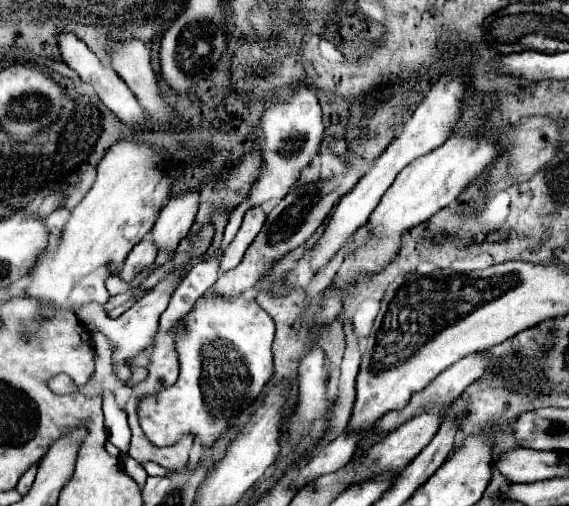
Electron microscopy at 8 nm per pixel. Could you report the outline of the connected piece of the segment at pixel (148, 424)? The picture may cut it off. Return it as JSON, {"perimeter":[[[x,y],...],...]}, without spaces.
{"perimeter":[[[207,293],[197,301],[195,309],[191,309],[181,321],[181,329],[175,335],[175,345],[179,353],[181,373],[173,387],[157,393],[147,395],[139,403],[139,421],[153,445],[157,447],[169,447],[175,445],[185,433],[193,433],[195,441],[199,441],[205,447],[211,447],[215,439],[227,429],[227,425],[245,409],[251,405],[265,383],[273,375],[273,357],[271,357],[271,343],[275,335],[273,319],[257,305],[253,295],[241,295],[237,299],[229,297],[217,297]]]}

